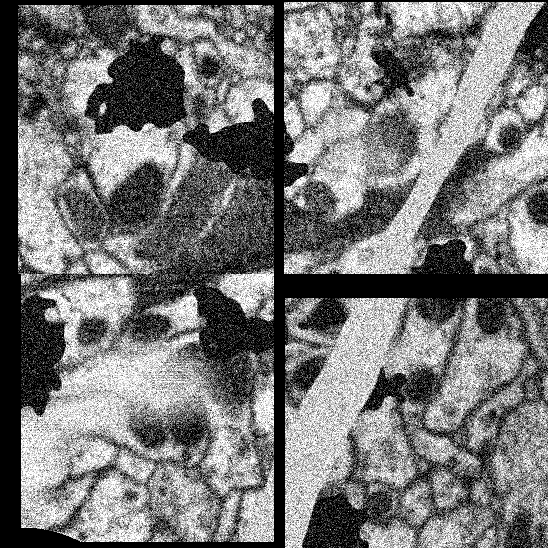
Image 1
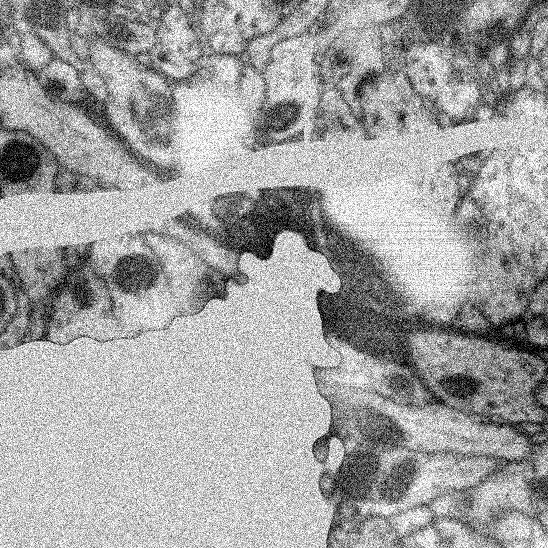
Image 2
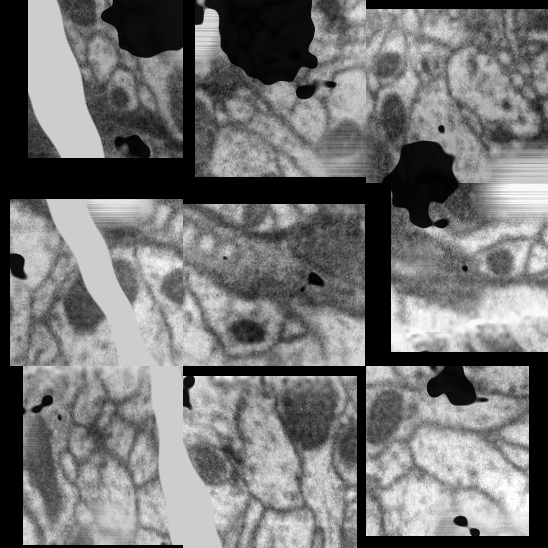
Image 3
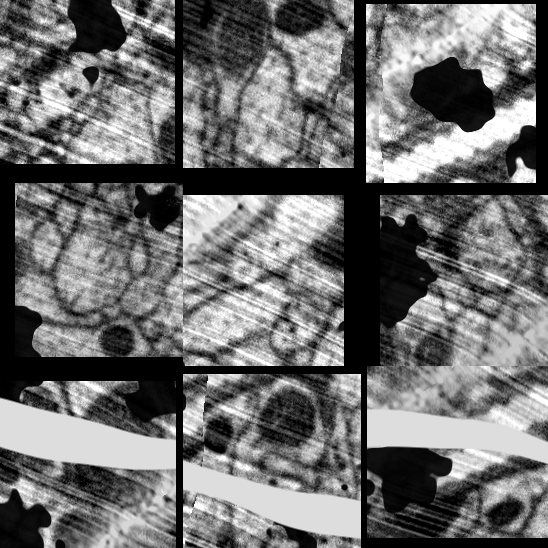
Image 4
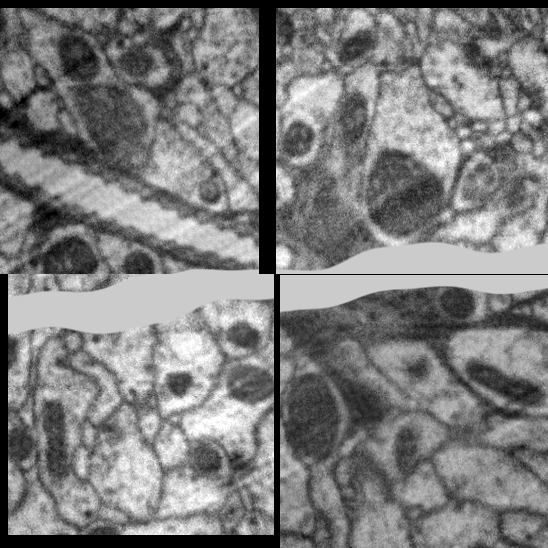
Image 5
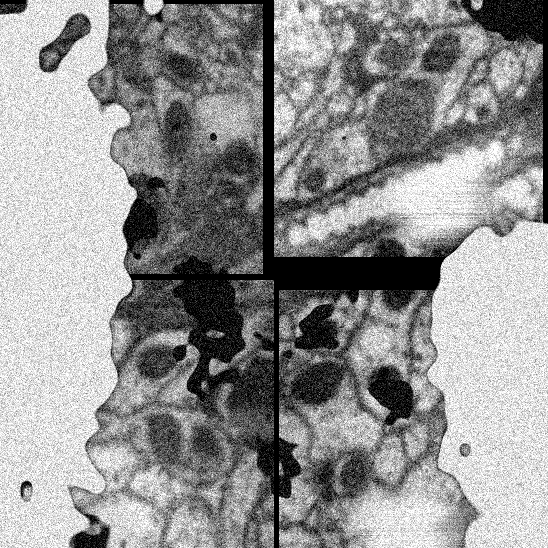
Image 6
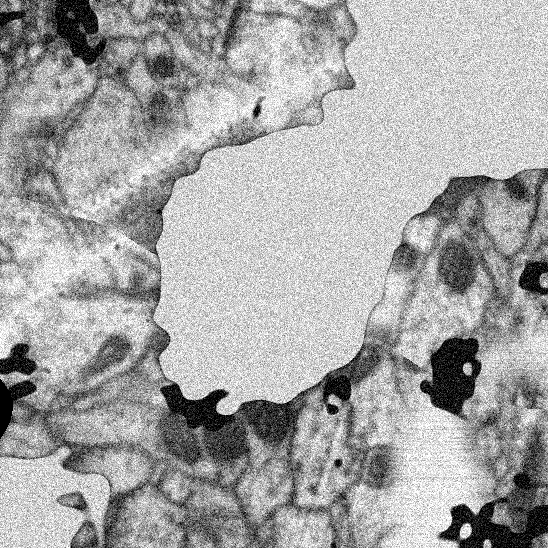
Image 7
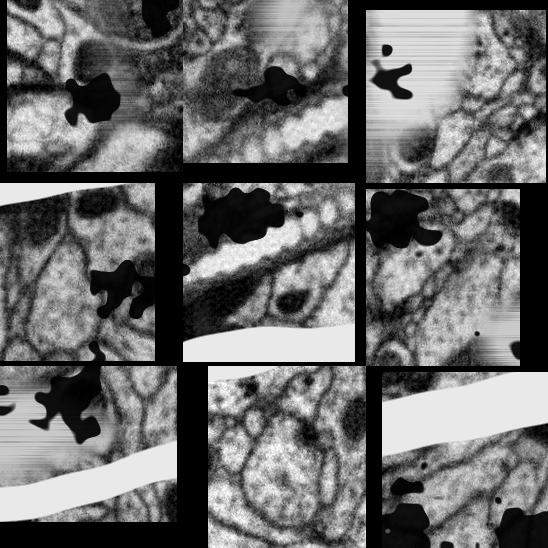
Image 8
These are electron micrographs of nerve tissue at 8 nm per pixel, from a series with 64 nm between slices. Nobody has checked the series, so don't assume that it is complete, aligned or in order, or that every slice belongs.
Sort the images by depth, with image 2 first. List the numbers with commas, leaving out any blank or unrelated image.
2, 1, 7, 3, 6, 5, 4, 8

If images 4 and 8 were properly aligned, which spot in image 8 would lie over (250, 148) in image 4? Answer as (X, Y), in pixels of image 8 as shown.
(49, 326)

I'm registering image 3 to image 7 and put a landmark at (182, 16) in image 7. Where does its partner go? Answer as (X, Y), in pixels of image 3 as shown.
(370, 15)

